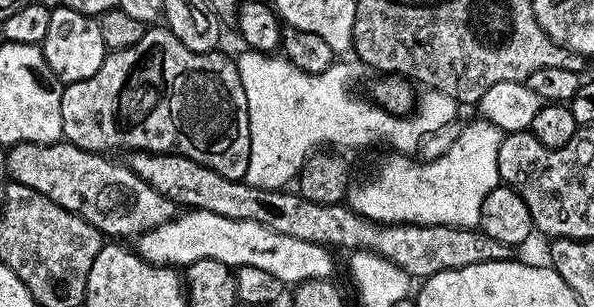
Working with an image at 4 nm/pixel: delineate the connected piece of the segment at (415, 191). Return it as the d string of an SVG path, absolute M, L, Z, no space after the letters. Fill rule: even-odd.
M481 117L475 118L475 123L467 122L460 137L457 138L456 143L442 157L437 157L435 160L428 160L421 162L417 158L411 157L406 153L390 153L386 160L378 167L378 175L374 175L371 179L366 179L363 183L355 182L349 188L348 206L356 213L363 215L365 219L371 219L374 223L419 223L420 225L452 225L453 227L465 227L467 229L474 229L479 226L481 206L484 205L484 199L498 186L500 180L498 177L498 154L500 153L500 145L502 144L503 132L499 131L498 127L489 123L486 119Z

